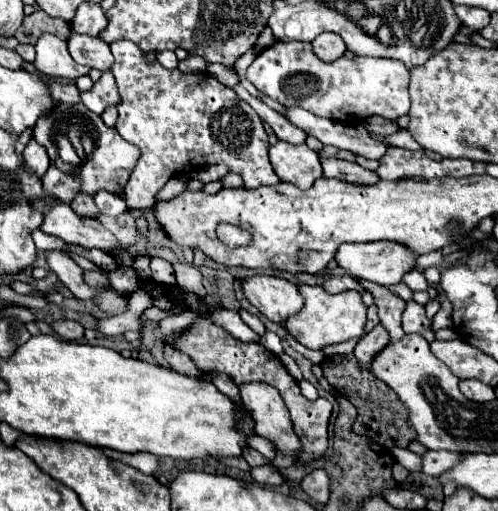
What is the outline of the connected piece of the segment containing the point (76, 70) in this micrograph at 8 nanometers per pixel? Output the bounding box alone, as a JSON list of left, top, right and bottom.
[34,35,90,79]

